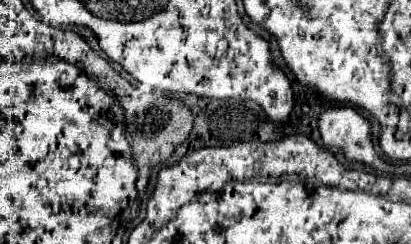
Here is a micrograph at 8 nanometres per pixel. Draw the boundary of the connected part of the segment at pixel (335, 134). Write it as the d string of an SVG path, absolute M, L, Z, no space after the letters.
M352 106L328 108L318 118L324 144L342 148L346 158L376 168L378 152L374 150L370 122Z

